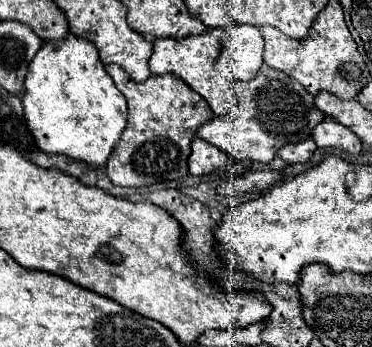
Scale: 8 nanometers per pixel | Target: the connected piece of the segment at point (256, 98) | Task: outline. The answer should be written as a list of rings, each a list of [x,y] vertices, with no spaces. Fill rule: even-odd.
[[[265,63],[255,79],[231,81],[231,87],[235,93],[235,107],[229,111],[229,115],[213,117],[209,123],[201,125],[197,129],[197,137],[219,147],[237,161],[269,163],[279,147],[303,141],[325,117],[319,109],[315,109],[313,95],[305,91],[299,81],[271,69]]]

